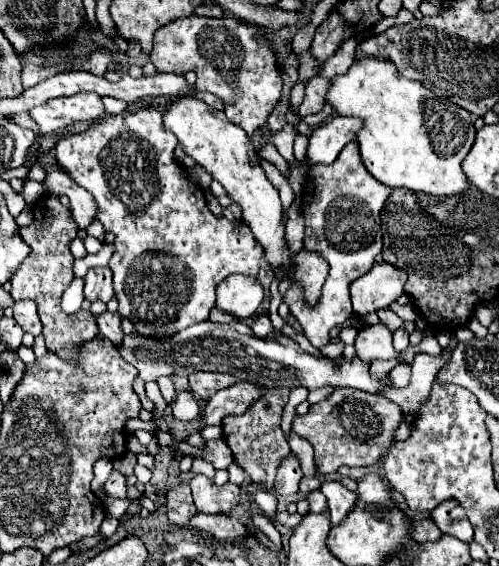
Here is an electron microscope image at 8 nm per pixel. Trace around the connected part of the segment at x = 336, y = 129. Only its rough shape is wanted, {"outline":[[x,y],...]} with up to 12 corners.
{"outline":[[332,117],[310,135],[308,159],[332,163],[362,121]]}

